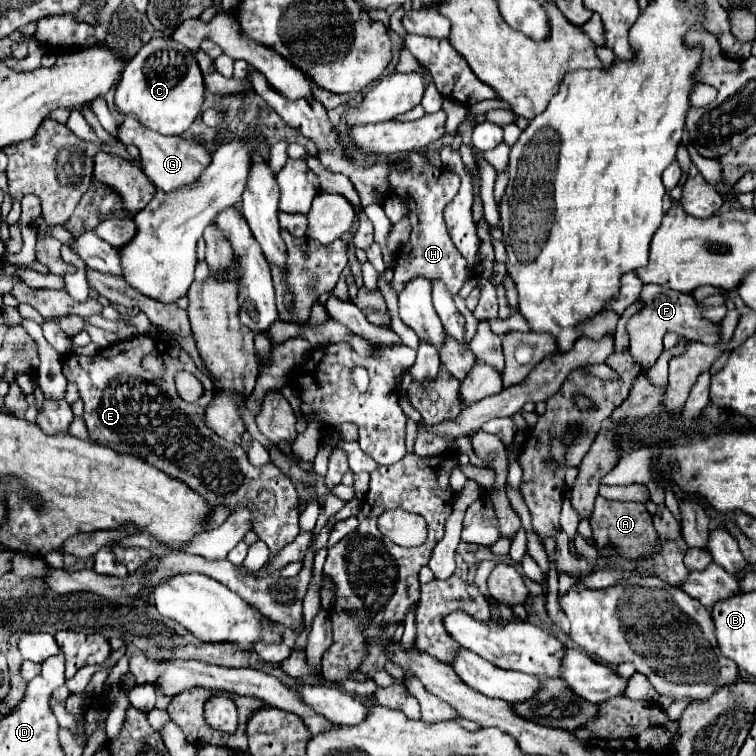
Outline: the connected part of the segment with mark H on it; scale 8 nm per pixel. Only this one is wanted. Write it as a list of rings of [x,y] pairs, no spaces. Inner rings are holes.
[[[407,154],[403,158],[403,162],[411,162],[411,170],[405,170],[405,172],[395,170],[395,172],[391,172],[389,182],[391,182],[393,192],[407,200],[413,230],[411,230],[409,242],[405,242],[399,248],[397,264],[393,268],[395,276],[391,280],[391,286],[397,292],[397,290],[401,290],[405,286],[407,280],[411,280],[415,276],[423,276],[423,278],[427,278],[431,282],[435,282],[435,280],[447,282],[447,288],[451,290],[451,294],[457,294],[459,288],[463,286],[463,282],[477,274],[477,268],[469,266],[467,260],[461,256],[461,252],[451,242],[451,236],[447,234],[447,226],[445,226],[445,218],[443,218],[443,208],[457,194],[461,180],[451,170],[435,168],[421,154]]]

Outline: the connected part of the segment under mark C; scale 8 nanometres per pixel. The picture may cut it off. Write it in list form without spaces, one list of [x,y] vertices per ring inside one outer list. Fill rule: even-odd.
[[[151,38],[125,66],[115,90],[115,104],[121,114],[135,114],[141,122],[159,134],[183,134],[199,116],[205,96],[205,82],[195,54],[179,46],[173,38]]]

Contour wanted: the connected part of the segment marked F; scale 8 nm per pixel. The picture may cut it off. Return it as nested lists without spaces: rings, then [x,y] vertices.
[[[645,284],[641,300],[645,302],[645,308],[635,316],[631,316],[627,324],[629,336],[631,336],[629,350],[631,350],[631,356],[641,364],[641,368],[653,366],[657,362],[659,354],[663,352],[665,332],[675,332],[687,340],[709,344],[709,346],[715,346],[721,340],[721,328],[701,314],[701,306],[695,302],[691,294],[669,290],[665,286]]]

